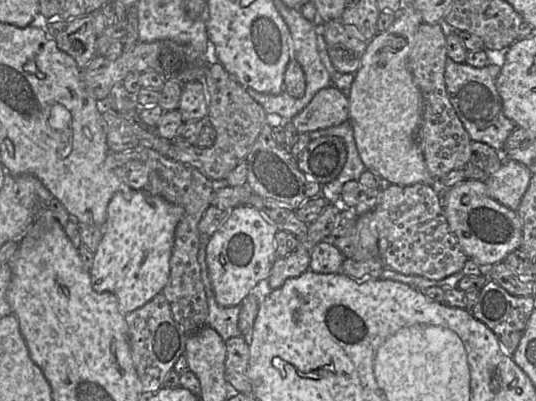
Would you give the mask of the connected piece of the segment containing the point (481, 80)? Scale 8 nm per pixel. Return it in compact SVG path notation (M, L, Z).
M447 58L445 65L445 85L448 98L472 142L482 142L502 153L508 136L516 125L502 110L501 97L496 88L496 80L501 67L488 64L475 68L466 63L456 63Z

